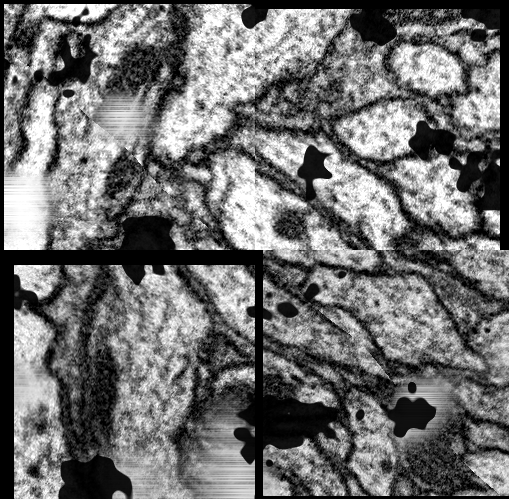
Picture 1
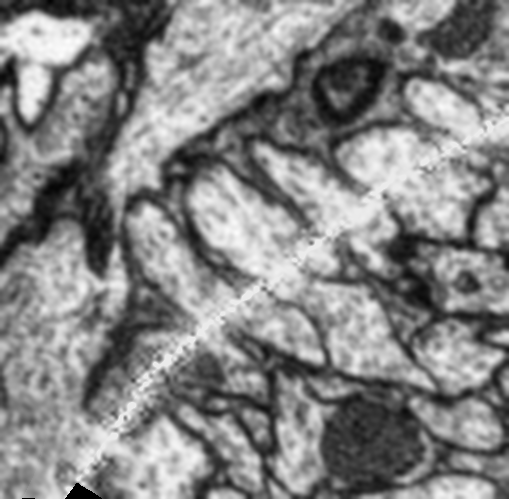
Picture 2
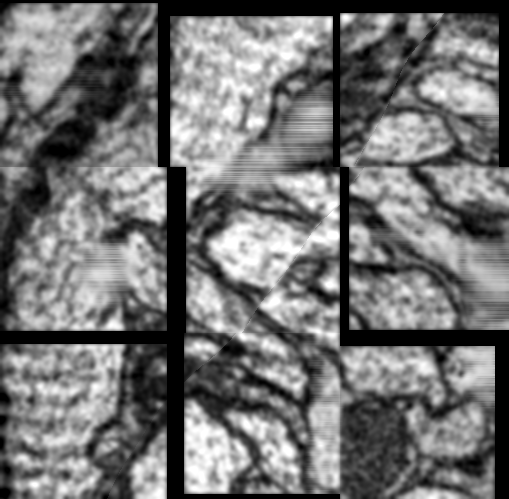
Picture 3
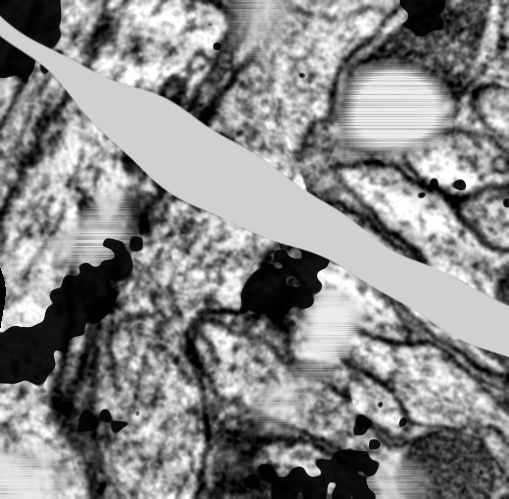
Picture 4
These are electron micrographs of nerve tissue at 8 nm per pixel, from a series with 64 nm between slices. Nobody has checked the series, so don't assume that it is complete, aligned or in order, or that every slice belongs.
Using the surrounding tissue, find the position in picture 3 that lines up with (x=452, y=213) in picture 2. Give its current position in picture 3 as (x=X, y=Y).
(x=483, y=184)

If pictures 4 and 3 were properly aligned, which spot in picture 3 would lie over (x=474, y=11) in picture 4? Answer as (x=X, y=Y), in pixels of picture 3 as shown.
(x=402, y=41)

